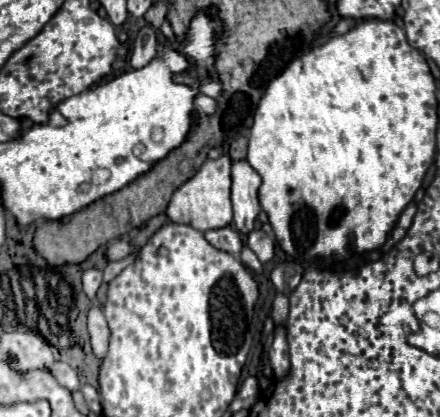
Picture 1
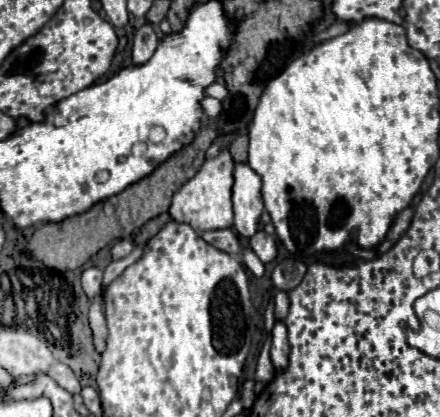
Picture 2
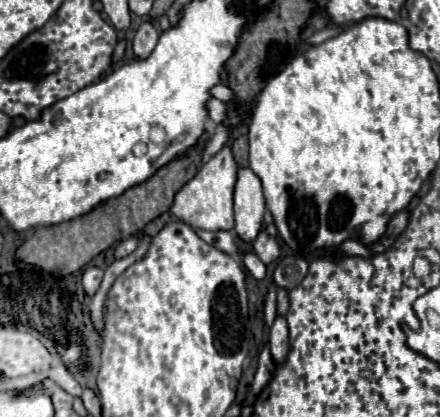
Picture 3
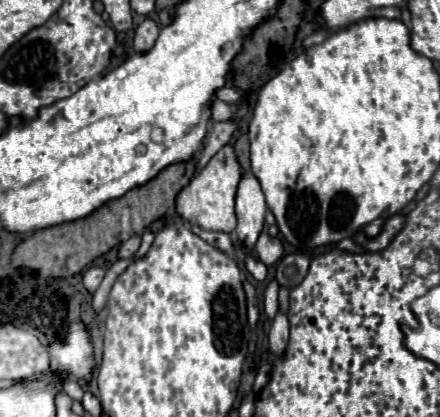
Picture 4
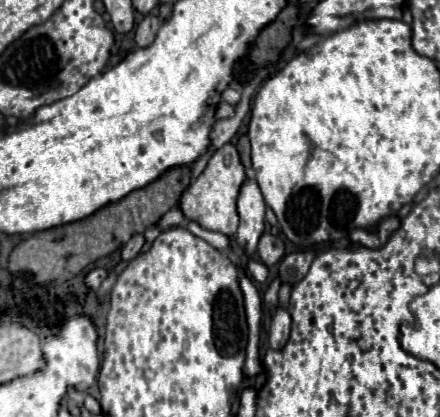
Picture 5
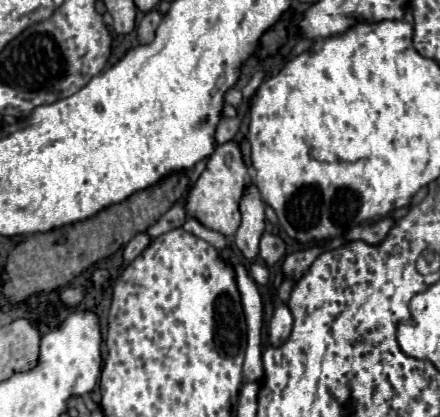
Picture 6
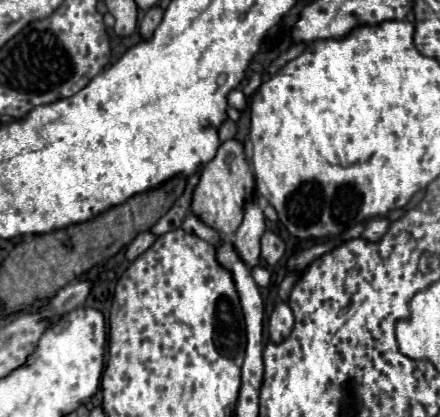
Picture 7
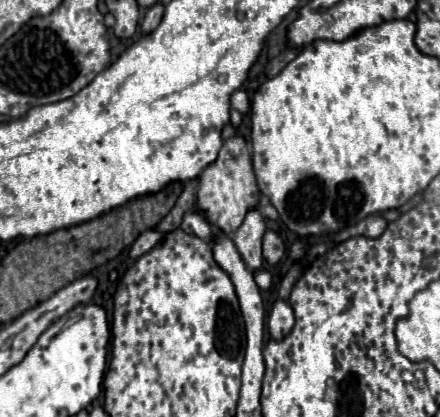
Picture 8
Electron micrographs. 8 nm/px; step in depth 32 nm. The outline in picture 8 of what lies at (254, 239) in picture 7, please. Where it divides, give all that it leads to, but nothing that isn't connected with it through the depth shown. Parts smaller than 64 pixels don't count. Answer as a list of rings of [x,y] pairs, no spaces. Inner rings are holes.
[[[254,210],[254,212],[248,212],[248,216],[244,218],[244,224],[234,232],[234,244],[252,272],[262,270],[262,264],[264,264],[264,256],[262,256],[264,230],[266,226],[264,226],[262,214]]]

